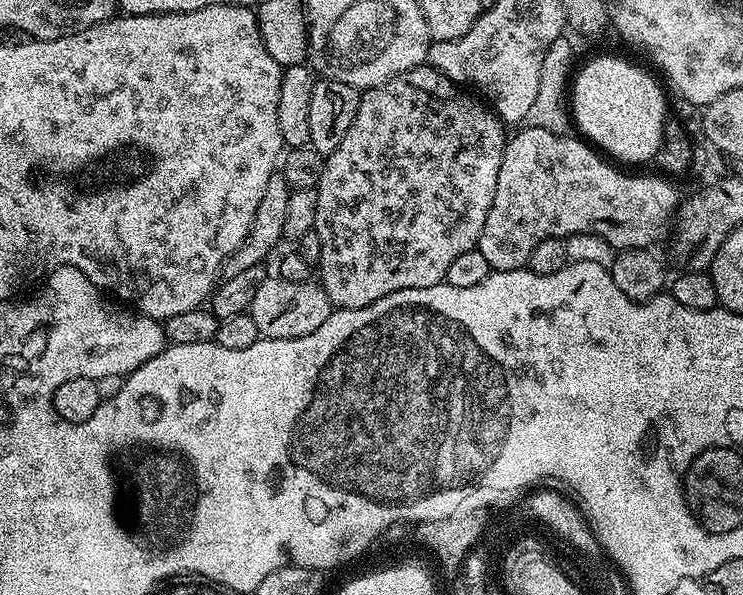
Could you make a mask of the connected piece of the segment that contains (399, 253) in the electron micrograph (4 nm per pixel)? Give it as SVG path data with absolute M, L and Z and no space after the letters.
M421 66L398 74L382 86L367 89L361 95L358 114L354 114L354 122L350 122L346 138L338 142L338 150L334 150L325 159L320 181L315 187L318 194L318 210L314 231L321 243L318 283L326 290L330 302L336 308L370 306L378 302L378 298L386 298L386 294L394 294L398 290L429 288L435 284L442 284L446 270L450 270L450 262L454 262L458 254L466 254L466 250L479 245L482 226L486 226L486 214L490 214L490 206L494 202L494 186L498 186L498 170L502 166L506 128L487 103L481 102L475 95L472 97L467 94L472 95L461 85L443 76L437 68Z

